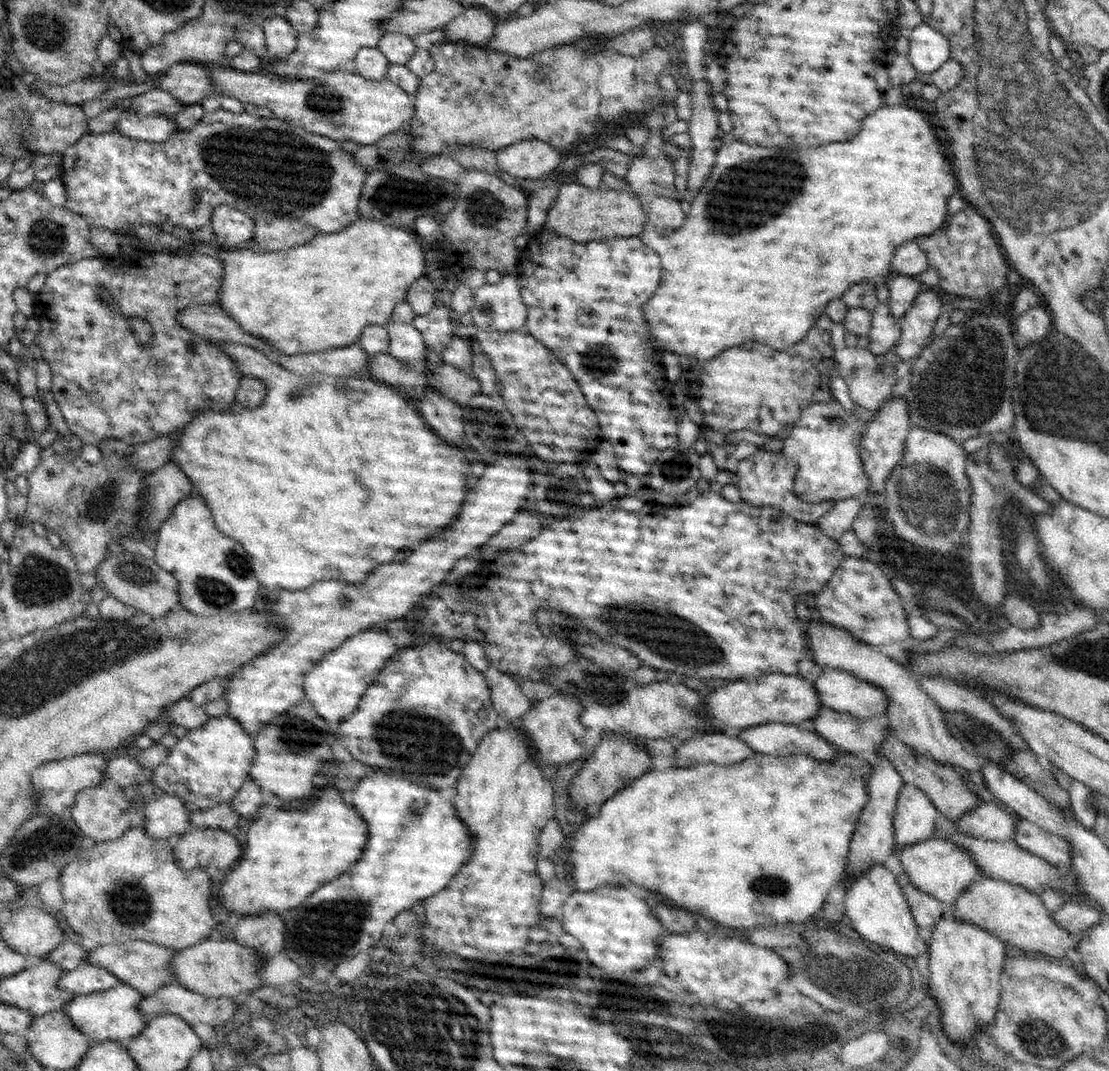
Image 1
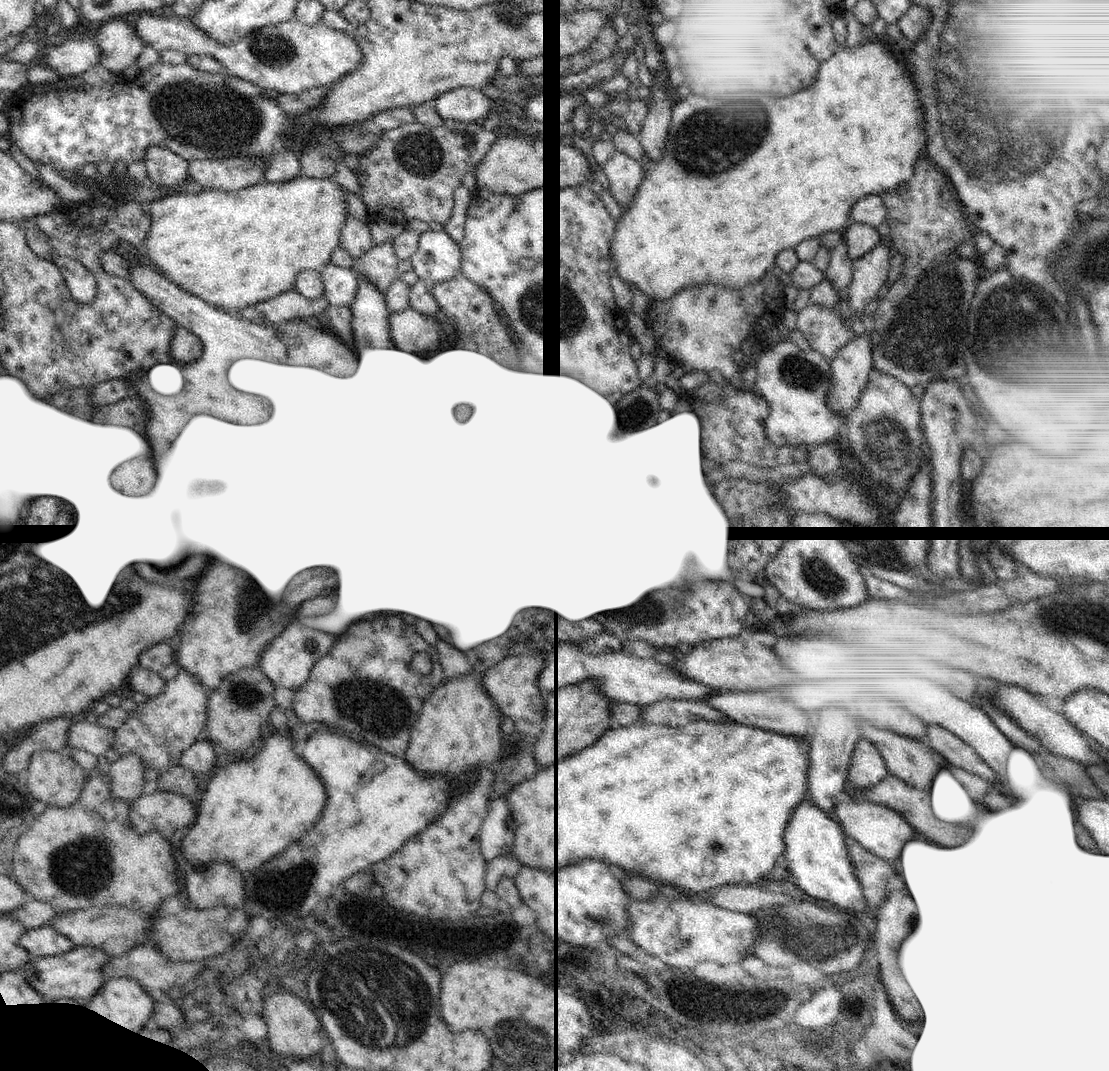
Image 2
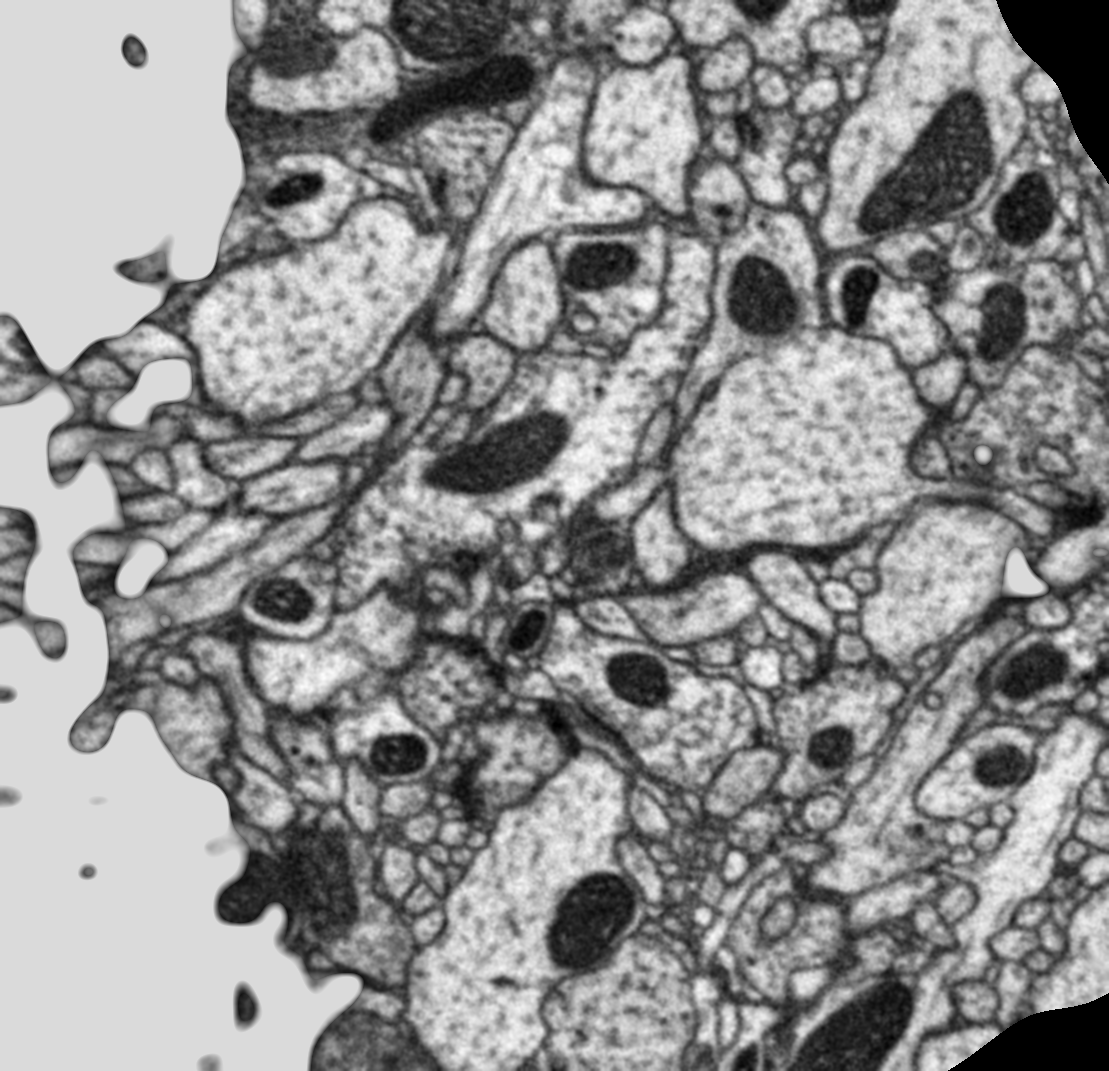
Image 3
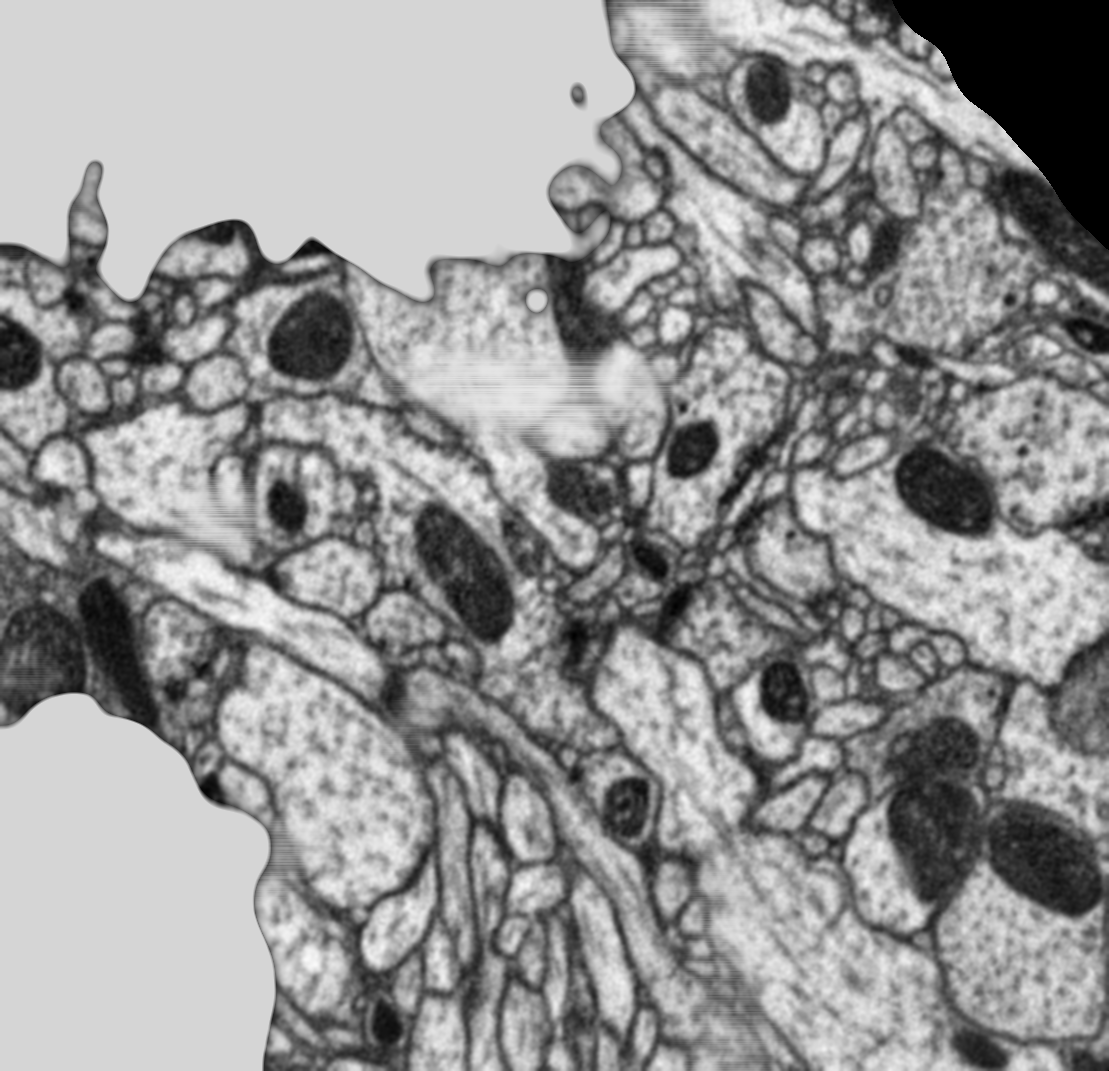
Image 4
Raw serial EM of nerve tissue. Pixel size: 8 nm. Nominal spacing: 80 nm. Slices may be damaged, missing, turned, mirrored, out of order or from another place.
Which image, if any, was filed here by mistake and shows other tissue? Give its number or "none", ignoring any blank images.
none

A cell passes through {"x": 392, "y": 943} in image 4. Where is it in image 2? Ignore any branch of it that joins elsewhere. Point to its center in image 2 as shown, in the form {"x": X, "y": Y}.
{"x": 815, "y": 851}

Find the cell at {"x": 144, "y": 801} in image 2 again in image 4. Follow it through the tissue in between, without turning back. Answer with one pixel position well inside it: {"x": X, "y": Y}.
{"x": 84, "y": 385}

